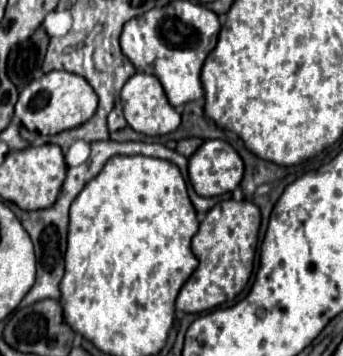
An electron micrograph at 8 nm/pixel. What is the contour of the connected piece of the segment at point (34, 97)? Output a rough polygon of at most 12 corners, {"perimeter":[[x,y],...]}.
{"perimeter":[[50,71],[20,91],[28,131],[84,125],[98,95],[84,77]]}

